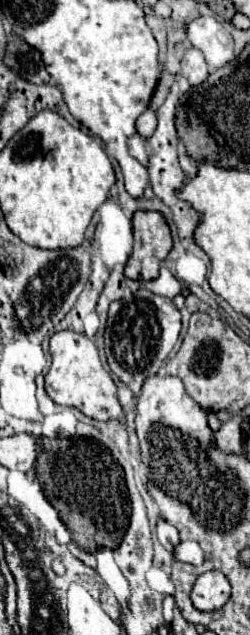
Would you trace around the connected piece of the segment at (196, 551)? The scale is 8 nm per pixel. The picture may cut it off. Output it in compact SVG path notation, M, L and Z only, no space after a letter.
M182 541L174 551L174 559L200 567L204 563L204 551L196 541Z

